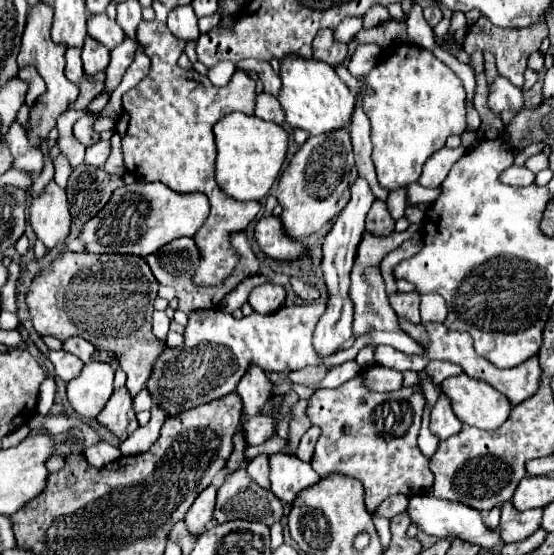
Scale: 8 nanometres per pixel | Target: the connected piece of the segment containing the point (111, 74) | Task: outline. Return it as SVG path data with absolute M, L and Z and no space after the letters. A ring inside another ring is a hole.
M126 36L124 42L112 50L112 54L110 54L112 58L110 58L110 64L106 68L106 90L114 90L120 84L126 68L134 60L136 44L138 44L136 40L132 40L132 38Z

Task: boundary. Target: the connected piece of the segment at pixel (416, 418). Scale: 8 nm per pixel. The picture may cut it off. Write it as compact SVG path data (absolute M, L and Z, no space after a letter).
M360 376L334 390L318 388L306 406L310 422L322 430L310 462L312 468L322 478L340 472L360 480L364 484L368 512L374 512L374 508L392 494L430 494L434 478L428 468L428 458L416 444L422 410L424 396L418 388L378 394L366 390Z

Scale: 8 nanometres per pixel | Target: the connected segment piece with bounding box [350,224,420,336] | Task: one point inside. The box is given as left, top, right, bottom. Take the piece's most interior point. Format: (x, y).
(373, 312)

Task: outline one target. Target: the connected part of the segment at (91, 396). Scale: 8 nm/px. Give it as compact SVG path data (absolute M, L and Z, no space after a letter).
M92 362L82 368L82 374L78 378L68 382L68 400L80 416L96 418L106 406L108 398L112 396L112 390L114 390L114 368L104 362Z

